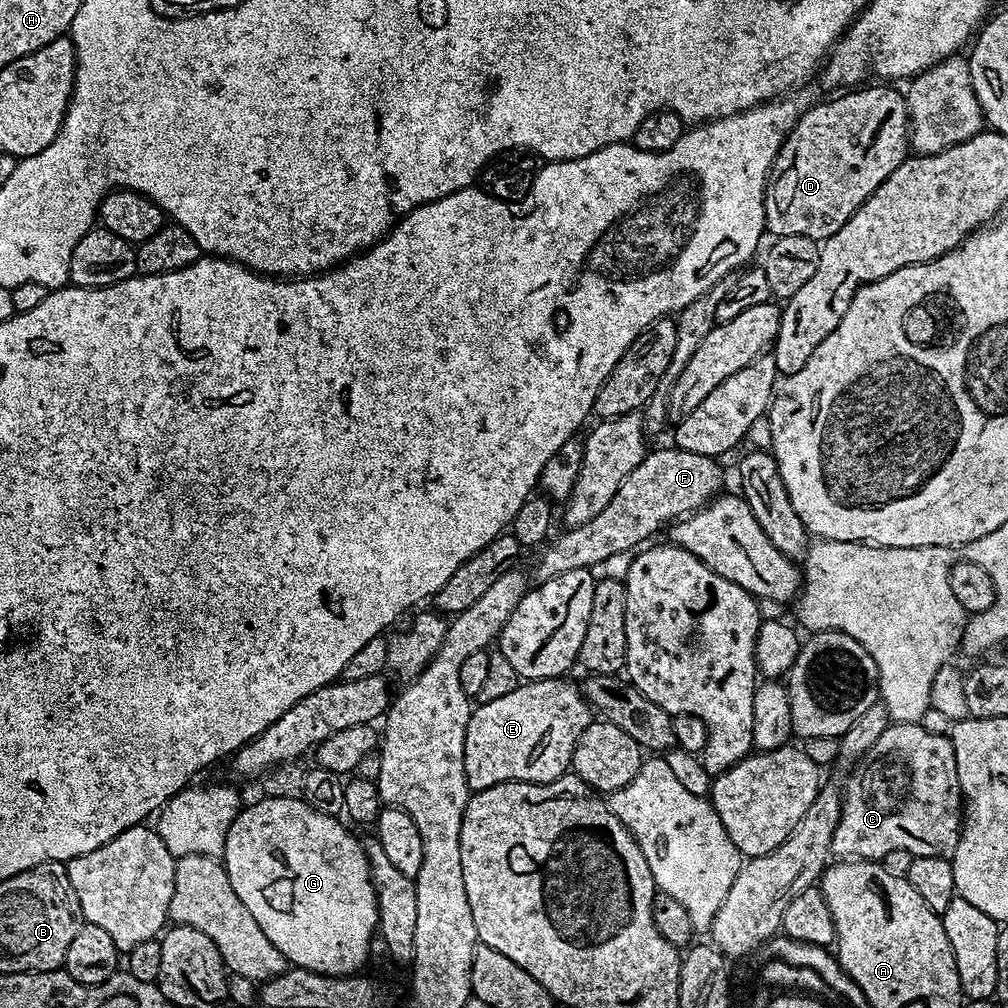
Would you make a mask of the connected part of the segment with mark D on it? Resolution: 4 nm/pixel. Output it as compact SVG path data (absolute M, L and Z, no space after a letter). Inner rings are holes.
M860 86L855 90L848 90L845 96L836 96L833 100L828 100L825 104L816 104L813 108L808 108L799 113L796 117L796 125L788 131L784 138L784 144L778 150L774 158L772 168L768 172L768 180L764 183L764 226L773 237L777 236L805 236L817 242L823 242L828 237L833 236L854 213L862 207L864 203L894 174L896 167L904 161L910 152L910 129L908 127L908 102L903 91L900 92L896 86L880 86L884 88L868 88Z

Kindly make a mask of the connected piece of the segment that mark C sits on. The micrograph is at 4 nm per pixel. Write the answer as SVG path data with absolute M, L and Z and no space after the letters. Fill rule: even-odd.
M889 723L888 729L882 734L882 738L878 738L878 742L874 742L874 746L870 746L870 750L859 764L851 769L852 777L848 780L848 785L843 785L842 795L842 814L838 826L834 830L832 838L831 855L836 858L851 858L854 860L875 860L883 861L886 854L890 854L890 850L910 850L912 857L914 856L947 856L952 857L954 850L960 847L960 829L962 827L962 797L960 795L960 783L958 782L958 766L954 758L954 746L951 739L947 735L939 736L936 732L924 728L923 723L918 724L897 724Z

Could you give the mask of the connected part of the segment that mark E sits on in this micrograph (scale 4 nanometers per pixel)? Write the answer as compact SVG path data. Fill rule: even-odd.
M568 678L521 682L503 698L473 707L464 743L464 777L469 789L489 788L507 780L554 782L571 769L574 746L593 719L592 705Z

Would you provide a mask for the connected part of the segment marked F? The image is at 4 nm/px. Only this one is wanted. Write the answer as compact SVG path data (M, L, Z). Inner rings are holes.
M675 446L649 451L642 462L626 474L626 482L618 486L618 494L614 494L613 500L595 518L564 530L556 541L553 539L543 549L545 552L541 554L531 579L536 584L545 584L550 578L558 578L558 574L579 568L589 569L596 562L606 561L610 554L639 549L653 539L651 536L659 528L667 529L673 522L691 516L721 491L720 468L716 464L719 463L711 456L690 454L690 450Z

